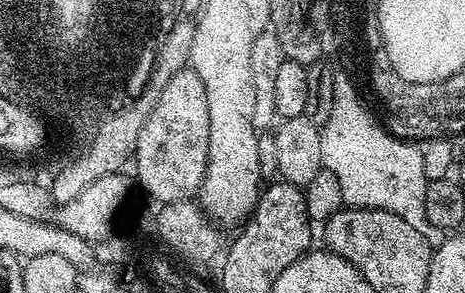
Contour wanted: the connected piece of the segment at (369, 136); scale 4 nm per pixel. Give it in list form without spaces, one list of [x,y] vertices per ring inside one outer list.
[[[337,77],[337,94],[332,100],[330,115],[327,116],[327,124],[321,127],[321,143],[323,144],[324,169],[330,170],[335,175],[341,187],[343,187],[343,200],[345,206],[358,206],[359,208],[375,208],[386,210],[395,216],[409,214],[409,210],[422,210],[425,206],[413,206],[413,202],[425,202],[429,184],[423,184],[426,178],[423,170],[413,168],[409,162],[409,156],[389,156],[389,142],[394,135],[385,131],[375,119],[369,115],[369,110],[360,102],[359,92],[350,87],[350,81],[344,77]]]

